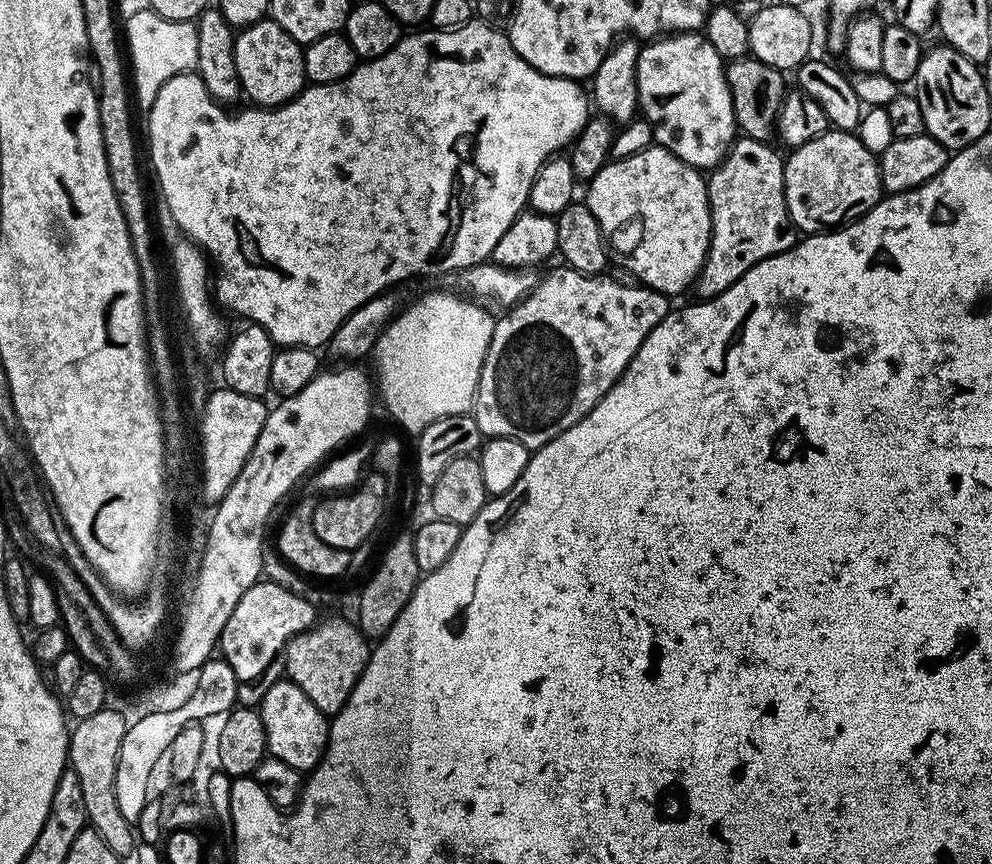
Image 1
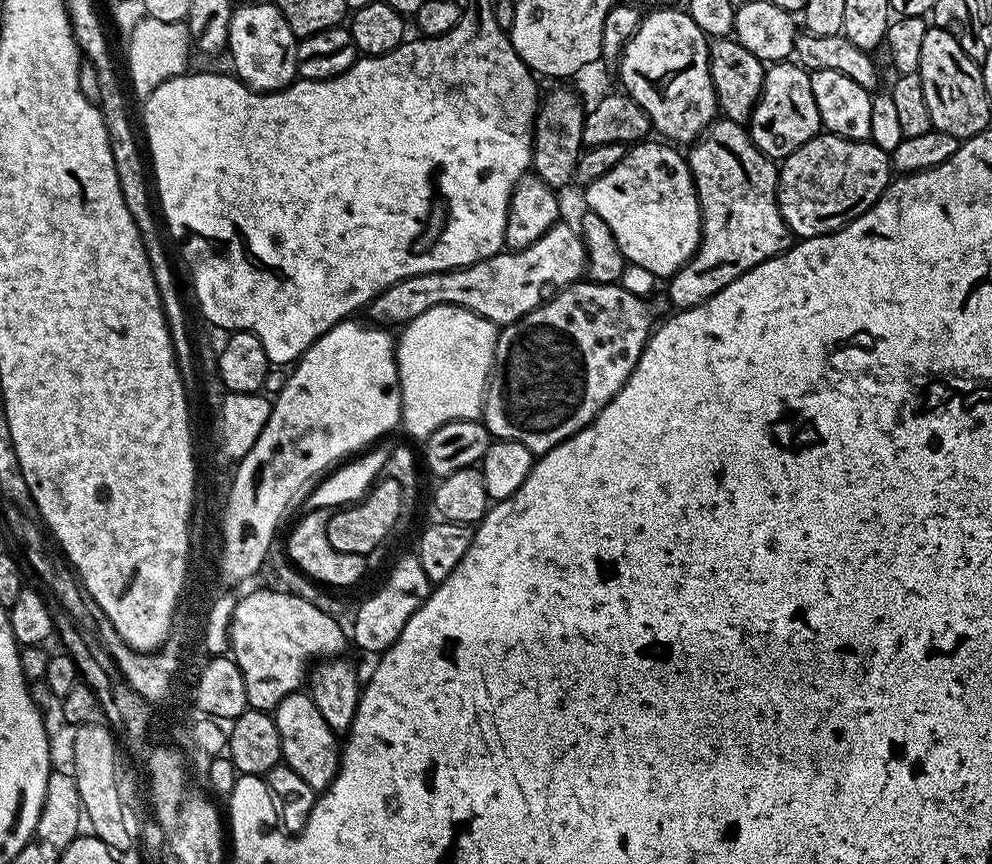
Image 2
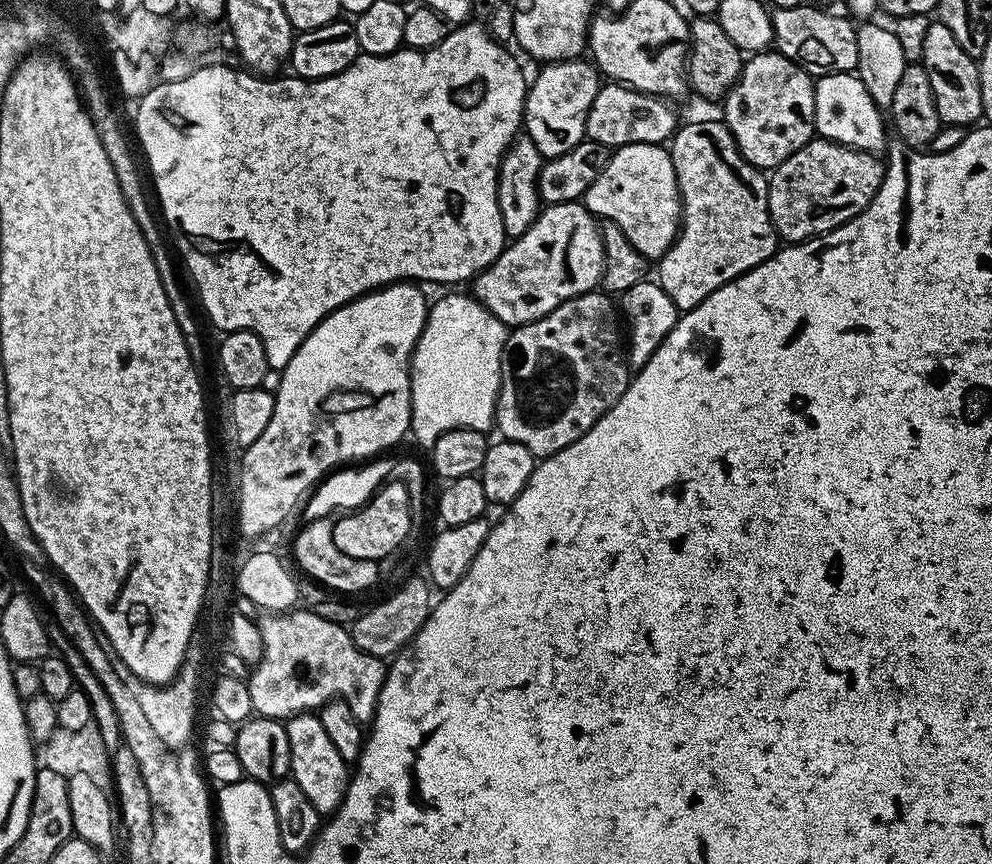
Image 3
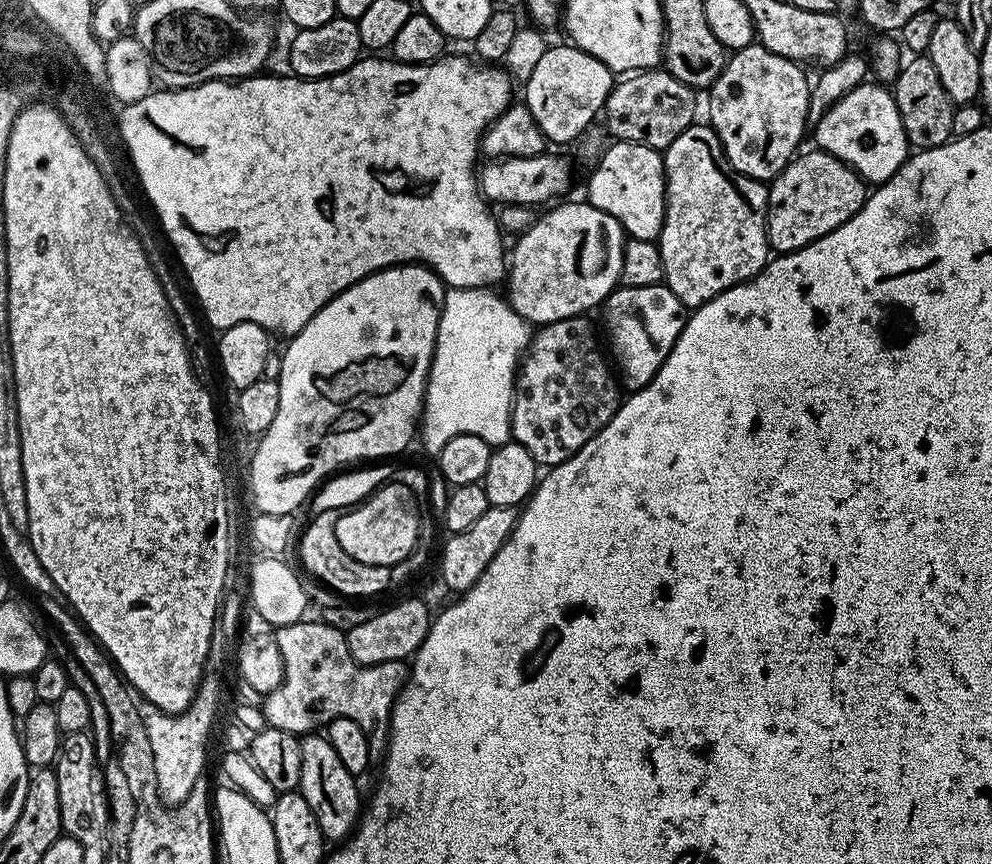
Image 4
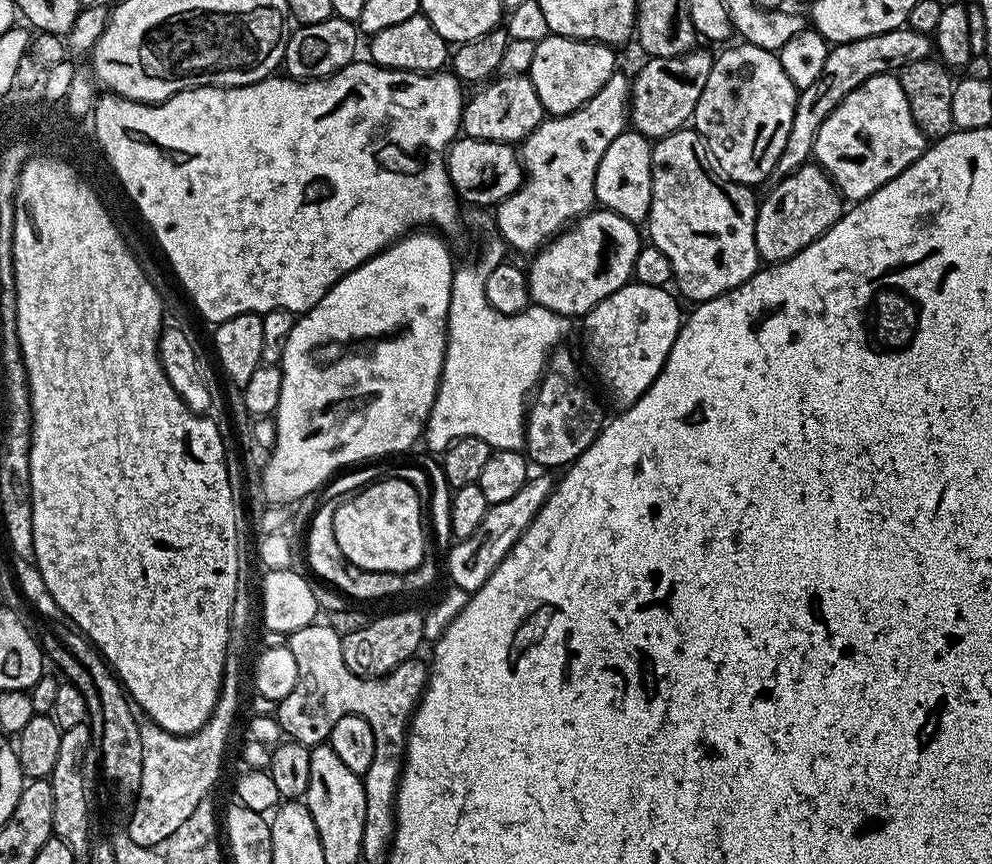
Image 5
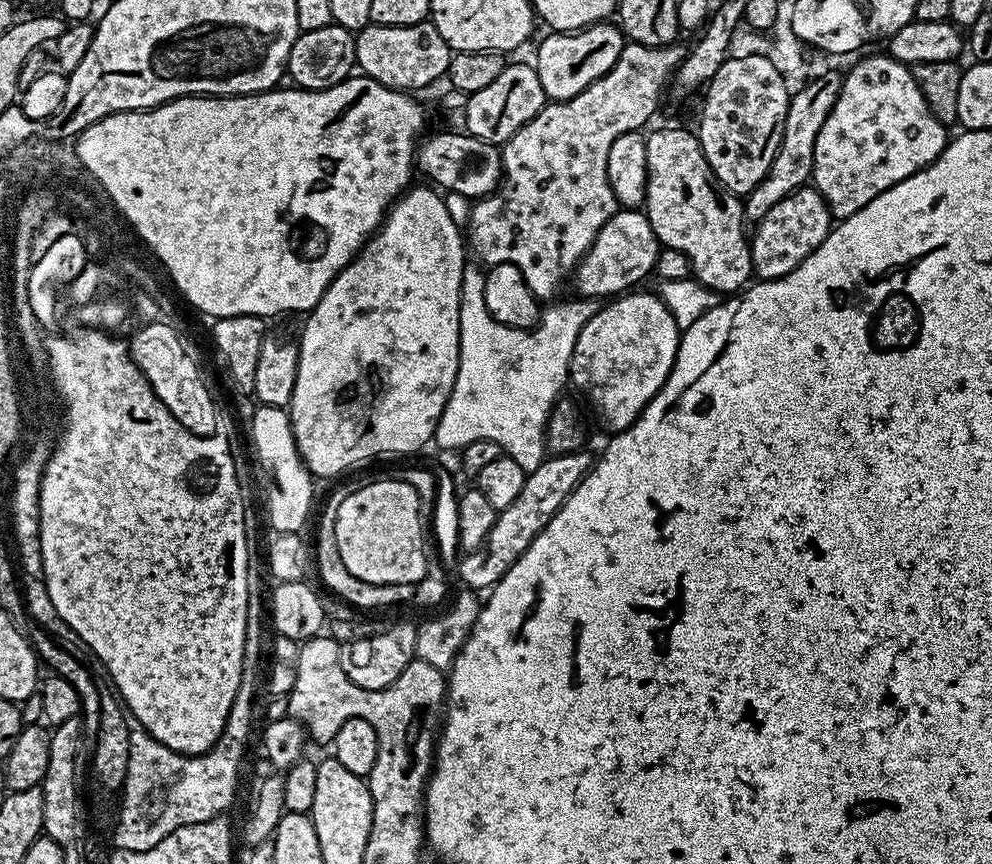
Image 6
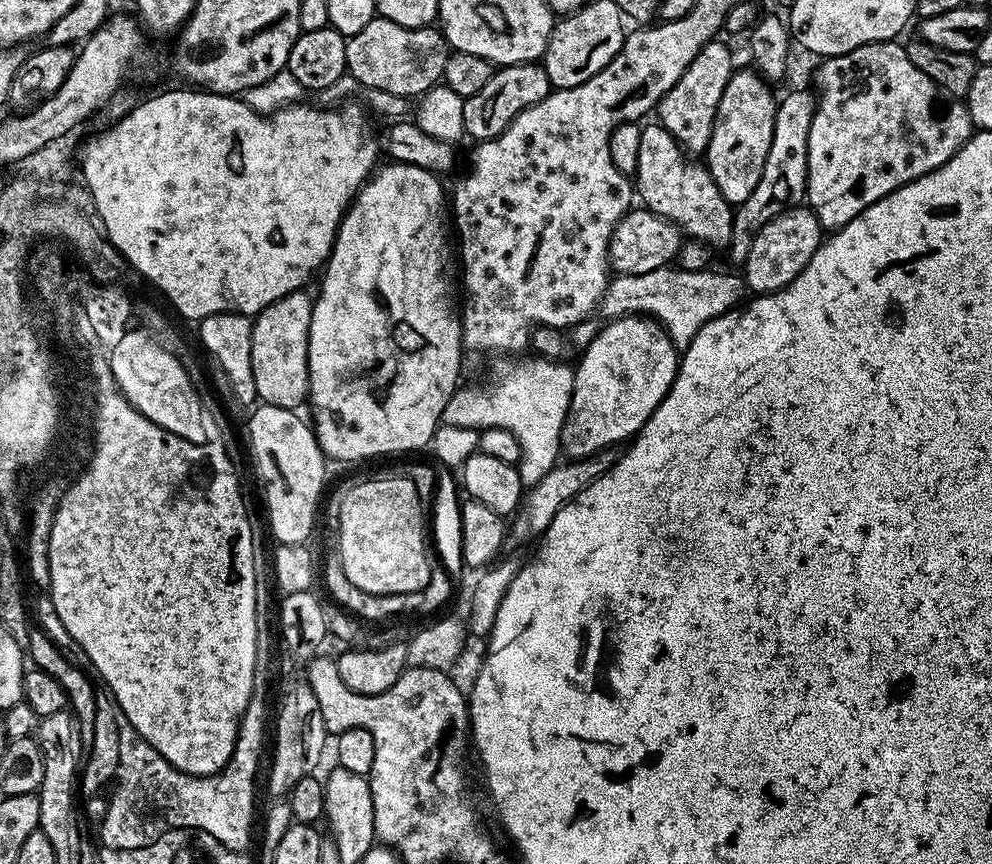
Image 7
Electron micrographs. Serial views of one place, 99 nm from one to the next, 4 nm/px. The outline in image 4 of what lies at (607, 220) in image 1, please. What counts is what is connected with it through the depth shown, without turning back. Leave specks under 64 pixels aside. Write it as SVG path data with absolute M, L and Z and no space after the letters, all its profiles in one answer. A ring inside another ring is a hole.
M625 140L609 143L588 180L587 203L608 212L631 238L656 240L664 225L666 182L664 158L657 149Z

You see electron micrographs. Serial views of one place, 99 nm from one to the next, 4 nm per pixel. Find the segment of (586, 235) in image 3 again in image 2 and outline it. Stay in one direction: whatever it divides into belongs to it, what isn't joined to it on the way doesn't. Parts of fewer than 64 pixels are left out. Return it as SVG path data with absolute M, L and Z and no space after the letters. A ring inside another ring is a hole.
M557 222L538 242L525 248L501 250L465 268L414 274L391 284L367 305L367 319L376 326L403 326L434 306L449 304L470 310L497 326L518 322L518 318L543 304L553 290L574 284L585 275L584 243L580 241L580 233L573 225L571 228L564 223Z

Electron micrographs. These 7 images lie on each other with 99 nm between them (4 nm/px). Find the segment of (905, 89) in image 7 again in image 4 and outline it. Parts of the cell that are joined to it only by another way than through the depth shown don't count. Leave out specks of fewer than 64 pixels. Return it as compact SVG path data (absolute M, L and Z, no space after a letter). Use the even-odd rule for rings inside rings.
M865 82L847 92L814 125L814 132L817 149L840 159L872 186L879 186L890 179L910 155L910 145L902 126L902 114L898 112L895 95L880 82Z

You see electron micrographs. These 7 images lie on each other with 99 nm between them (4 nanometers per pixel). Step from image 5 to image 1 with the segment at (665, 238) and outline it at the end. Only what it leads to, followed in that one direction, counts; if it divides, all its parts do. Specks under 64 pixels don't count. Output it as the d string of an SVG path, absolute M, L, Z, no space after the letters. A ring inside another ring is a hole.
M737 139L725 154L724 161L711 169L707 177L712 241L694 285L697 297L722 294L734 286L746 270L766 258L789 252L798 242L798 231L792 224L784 193L785 157L779 156L772 146L763 140Z

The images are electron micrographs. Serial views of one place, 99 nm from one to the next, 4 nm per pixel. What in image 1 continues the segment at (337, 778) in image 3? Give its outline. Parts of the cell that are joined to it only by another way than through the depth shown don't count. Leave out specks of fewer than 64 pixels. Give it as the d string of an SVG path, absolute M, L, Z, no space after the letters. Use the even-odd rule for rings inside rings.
M287 678L276 680L260 699L258 711L266 730L267 755L282 758L282 762L294 766L294 770L302 774L311 773L313 768L320 765L324 749L328 746L330 720L326 713L314 706L314 702L310 702L310 698L306 698L306 694L302 694L297 684Z

